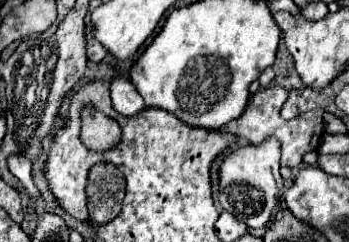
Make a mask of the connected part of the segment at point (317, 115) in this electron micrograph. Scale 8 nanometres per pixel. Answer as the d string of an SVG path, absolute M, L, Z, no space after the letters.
M280 86L259 90L250 98L250 102L248 102L246 110L242 112L242 116L228 122L222 130L232 132L236 136L242 136L252 144L258 144L260 140L264 140L268 136L276 136L282 142L282 166L296 168L296 166L300 166L302 156L306 152L312 152L312 150L316 150L320 146L320 138L322 138L322 130L324 130L324 124L322 124L324 110L316 108L316 110L304 112L302 116L298 116L294 120L285 120L280 116L280 108L282 108L282 104L287 101L288 97L289 91L280 88Z

